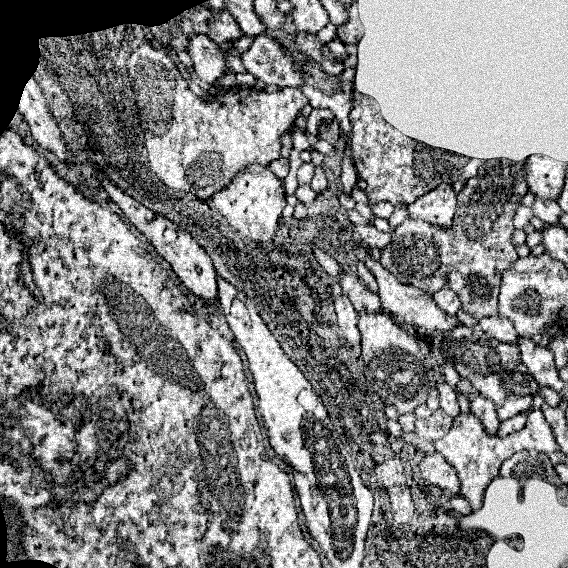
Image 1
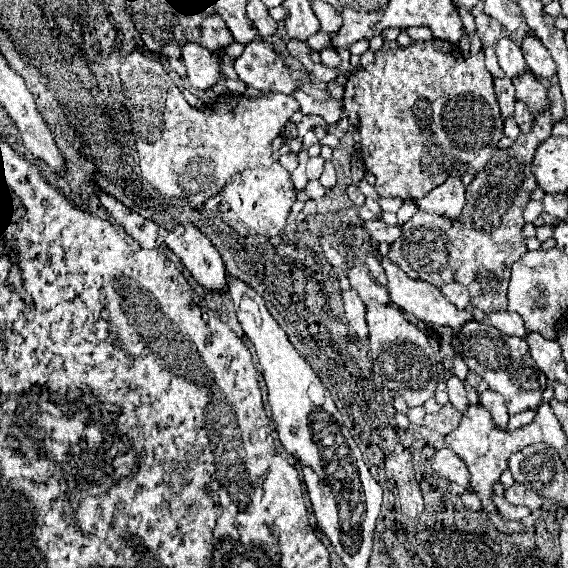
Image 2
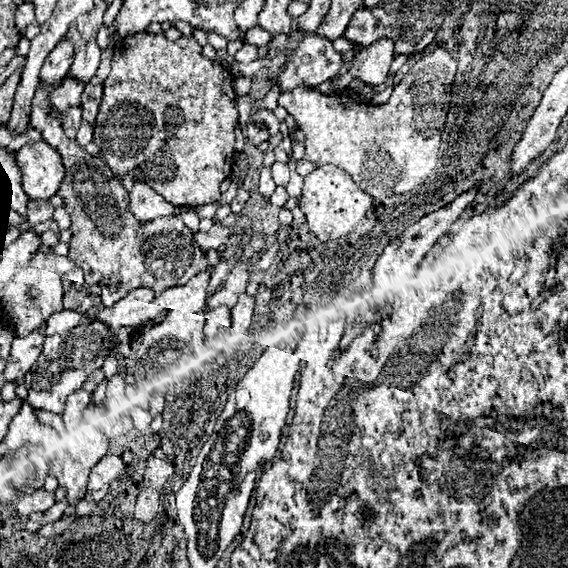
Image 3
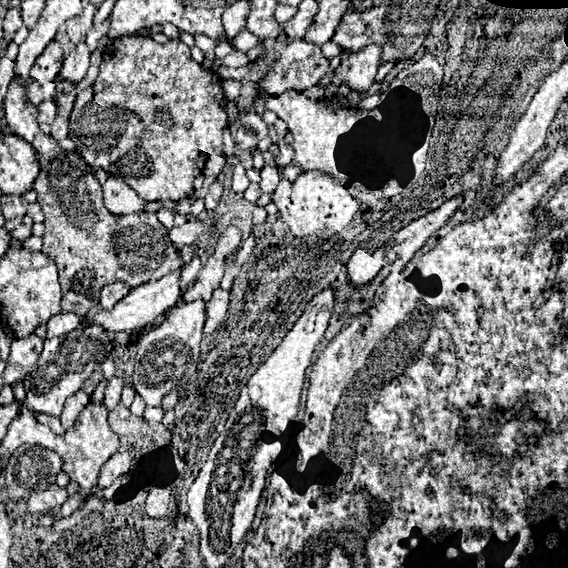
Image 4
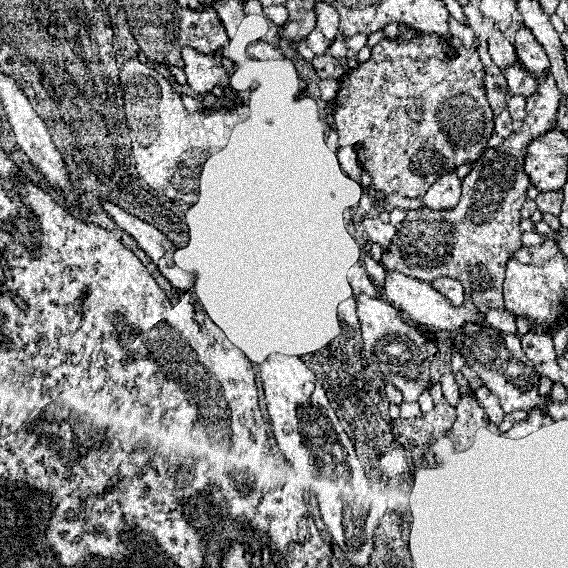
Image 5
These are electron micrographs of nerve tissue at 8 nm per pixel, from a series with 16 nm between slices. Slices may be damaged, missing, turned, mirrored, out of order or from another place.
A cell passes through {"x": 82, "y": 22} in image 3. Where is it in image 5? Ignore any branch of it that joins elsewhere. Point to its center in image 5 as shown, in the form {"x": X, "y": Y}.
{"x": 484, "y": 26}

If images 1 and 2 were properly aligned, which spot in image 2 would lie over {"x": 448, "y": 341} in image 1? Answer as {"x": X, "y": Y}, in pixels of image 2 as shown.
{"x": 457, "y": 335}

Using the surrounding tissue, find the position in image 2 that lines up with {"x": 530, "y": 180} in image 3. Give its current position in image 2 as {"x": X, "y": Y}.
{"x": 47, "y": 185}

